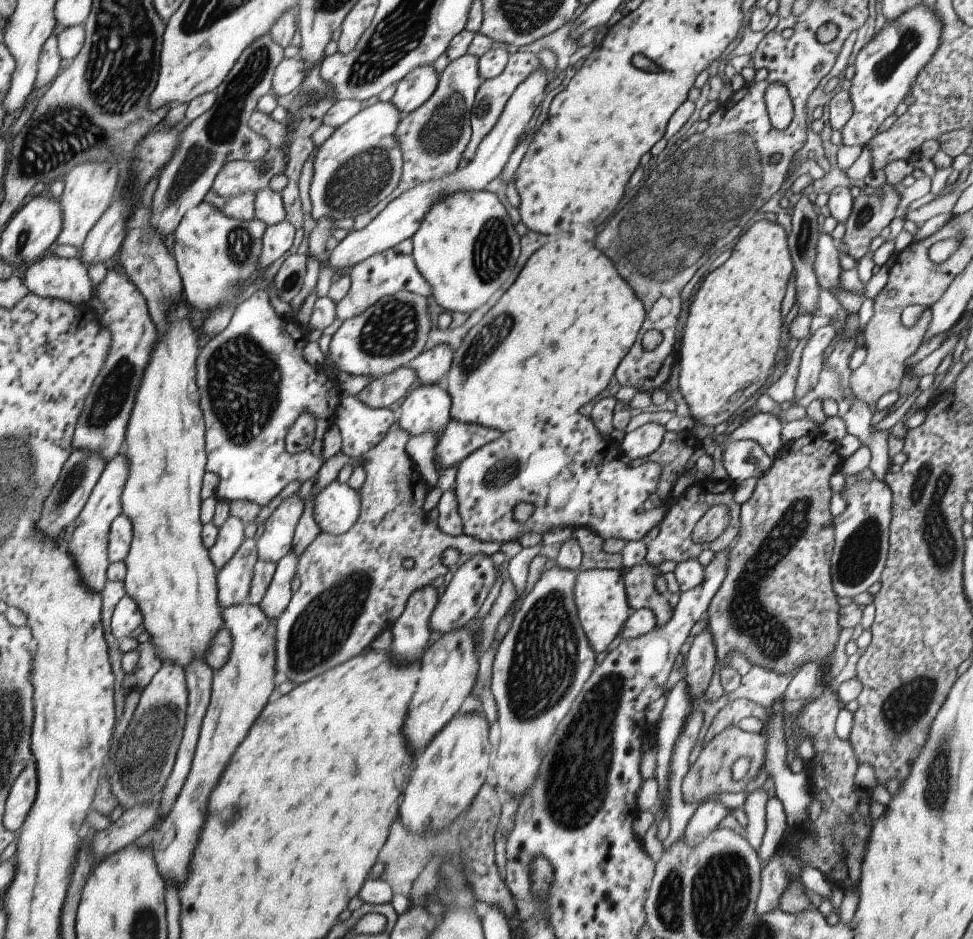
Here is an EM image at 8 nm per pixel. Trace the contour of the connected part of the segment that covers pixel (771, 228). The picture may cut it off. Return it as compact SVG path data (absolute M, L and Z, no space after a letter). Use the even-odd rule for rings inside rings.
M761 219L739 234L732 251L719 261L714 270L705 274L690 302L687 321L682 328L683 336L677 352L679 378L674 384L694 422L705 426L725 422L763 386L784 335L779 308L793 270L783 228L777 222Z

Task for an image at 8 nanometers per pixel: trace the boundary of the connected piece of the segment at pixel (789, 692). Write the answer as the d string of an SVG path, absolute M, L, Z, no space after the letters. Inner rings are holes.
M805 662L795 676L791 678L785 692L781 697L784 702L793 702L793 700L807 700L821 694L820 686L817 684L819 676L819 666L815 662Z

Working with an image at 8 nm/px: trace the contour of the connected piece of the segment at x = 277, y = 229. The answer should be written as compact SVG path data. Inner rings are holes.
M286 220L266 226L261 236L261 252L259 252L255 270L262 273L269 268L277 258L287 252L293 237L294 228Z

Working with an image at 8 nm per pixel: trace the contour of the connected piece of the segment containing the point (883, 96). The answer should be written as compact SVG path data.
M917 2L917 6L909 6L905 12L901 12L899 18L893 22L885 22L877 34L873 34L871 39L859 50L855 56L854 74L850 79L848 90L849 100L853 108L851 118L847 120L845 126L840 130L842 146L864 145L873 138L879 124L887 116L895 112L895 108L903 98L909 94L909 88L913 86L915 76L921 72L921 68L931 60L939 46L939 36L941 36L941 22L935 16L933 8L926 7L923 2Z

